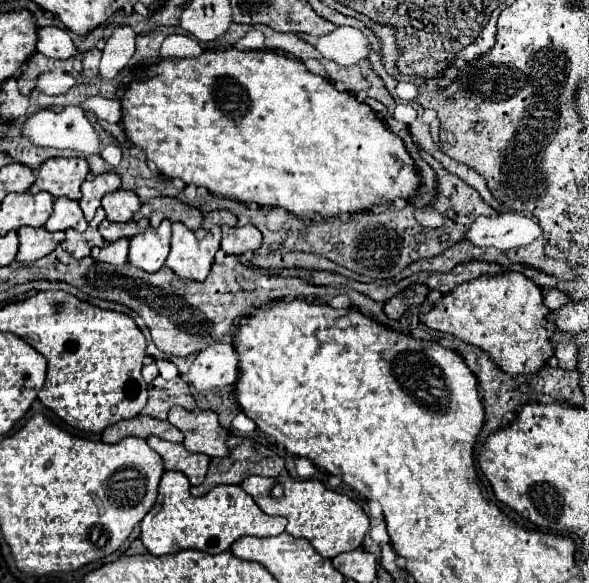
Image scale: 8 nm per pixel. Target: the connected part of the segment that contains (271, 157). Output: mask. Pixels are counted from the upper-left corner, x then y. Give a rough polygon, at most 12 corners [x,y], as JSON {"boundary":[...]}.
{"boundary":[[275,51],[169,57],[121,125],[301,219],[409,199],[403,141]]}

